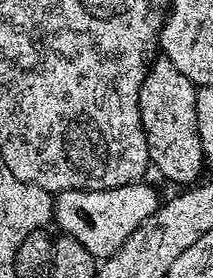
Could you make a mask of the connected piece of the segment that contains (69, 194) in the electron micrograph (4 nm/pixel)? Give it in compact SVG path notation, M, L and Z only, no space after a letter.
M147 181L131 182L118 188L109 190L64 190L54 198L54 222L60 225L60 234L69 234L86 248L97 260L105 260L112 254L118 252L126 243L126 240L138 228L143 221L159 209L162 198L156 195L156 190L152 186L147 186Z

